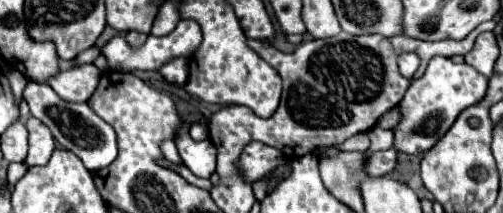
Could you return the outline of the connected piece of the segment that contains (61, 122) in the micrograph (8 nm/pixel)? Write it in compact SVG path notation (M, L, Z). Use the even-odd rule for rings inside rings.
M29 83L23 91L23 99L29 103L31 115L45 121L45 125L51 129L53 137L61 143L61 147L71 149L89 171L105 169L115 157L117 157L117 137L109 123L105 123L101 117L97 117L87 103L69 103L63 101L49 85Z

